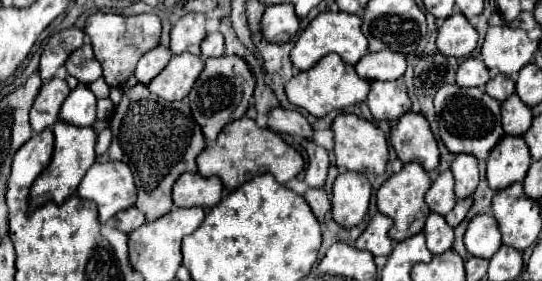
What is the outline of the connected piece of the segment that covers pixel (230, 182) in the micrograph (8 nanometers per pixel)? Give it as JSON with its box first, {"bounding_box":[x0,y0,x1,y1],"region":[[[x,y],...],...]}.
{"bounding_box":[196,116,304,190],"region":[[[246,116],[226,124],[218,138],[206,146],[206,152],[198,156],[196,164],[200,176],[218,176],[228,190],[236,190],[240,184],[260,174],[272,174],[280,184],[286,184],[304,170],[304,158],[298,150],[288,146],[276,132],[256,126],[256,122]]]}

